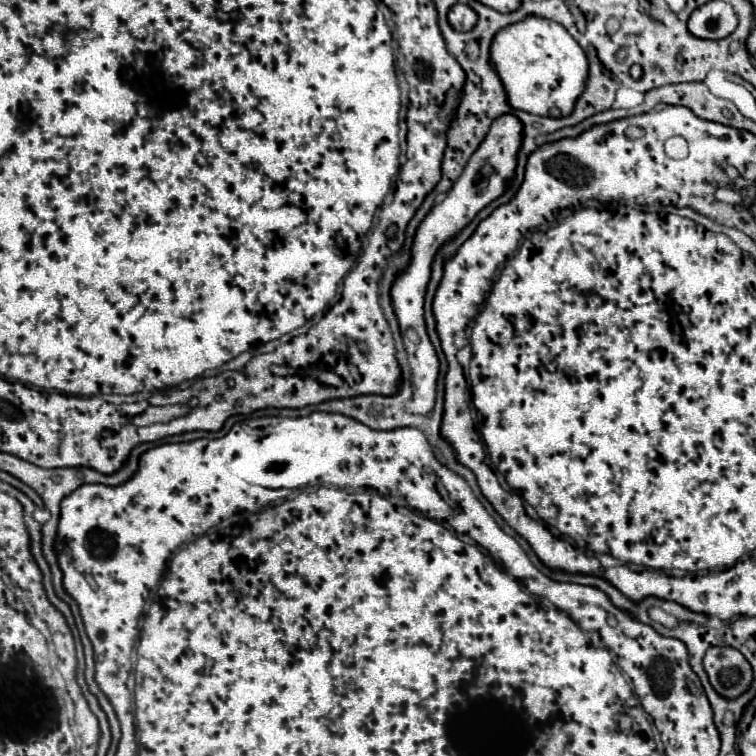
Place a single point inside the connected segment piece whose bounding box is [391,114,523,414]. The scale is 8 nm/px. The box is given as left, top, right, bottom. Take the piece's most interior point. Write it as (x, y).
(493, 164)

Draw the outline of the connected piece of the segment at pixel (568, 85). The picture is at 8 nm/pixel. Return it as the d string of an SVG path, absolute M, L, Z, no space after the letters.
M527 16L521 22L499 30L491 42L489 54L495 72L507 90L511 108L537 116L547 116L549 108L559 108L563 116L573 112L575 100L583 92L589 66L585 52L561 24L539 16Z

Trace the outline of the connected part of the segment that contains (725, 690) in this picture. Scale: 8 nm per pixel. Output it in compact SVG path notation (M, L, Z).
M709 648L703 666L715 692L727 700L739 698L753 682L751 664L735 648Z

